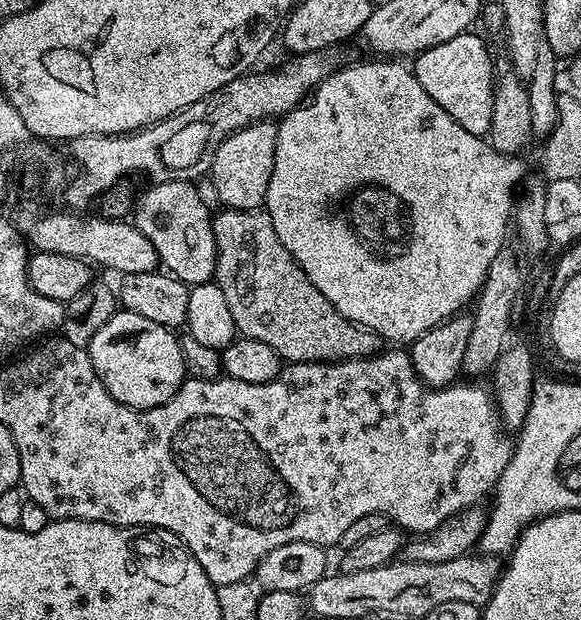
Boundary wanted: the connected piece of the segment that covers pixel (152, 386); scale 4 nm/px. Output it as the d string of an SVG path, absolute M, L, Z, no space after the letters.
M118 311L114 317L107 319L107 323L103 323L103 327L95 335L95 339L91 339L87 348L91 363L105 390L119 403L132 409L150 409L167 403L167 399L171 399L187 380L178 334L159 323L151 323L151 319L143 319L143 315Z

